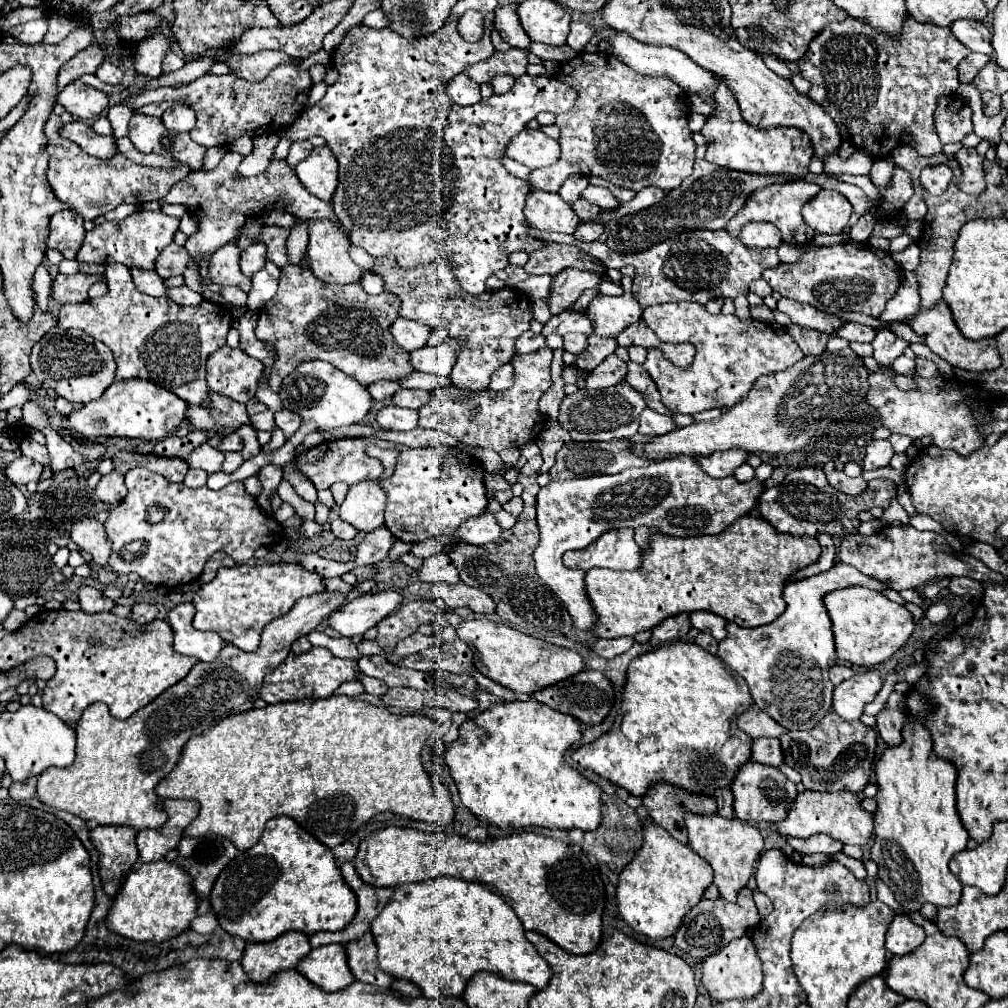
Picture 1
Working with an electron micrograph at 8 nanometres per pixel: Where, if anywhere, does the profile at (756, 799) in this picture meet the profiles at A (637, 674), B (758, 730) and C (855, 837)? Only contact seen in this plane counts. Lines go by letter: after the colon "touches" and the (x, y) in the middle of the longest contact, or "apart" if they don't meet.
A: touches (737, 770)
B: apart
C: touches (787, 809)

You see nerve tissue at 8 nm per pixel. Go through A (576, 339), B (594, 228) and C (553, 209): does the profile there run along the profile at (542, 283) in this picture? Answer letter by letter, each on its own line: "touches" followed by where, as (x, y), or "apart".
A: apart
B: apart
C: apart

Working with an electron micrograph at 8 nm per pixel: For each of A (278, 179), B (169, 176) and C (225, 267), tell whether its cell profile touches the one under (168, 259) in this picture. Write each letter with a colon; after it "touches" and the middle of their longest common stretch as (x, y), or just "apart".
A: touches (187, 252)
B: apart
C: apart

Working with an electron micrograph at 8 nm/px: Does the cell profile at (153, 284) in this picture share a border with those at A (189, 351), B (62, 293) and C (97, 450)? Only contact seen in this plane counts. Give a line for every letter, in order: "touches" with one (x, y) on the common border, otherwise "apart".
A: touches (140, 290)
B: apart
C: apart

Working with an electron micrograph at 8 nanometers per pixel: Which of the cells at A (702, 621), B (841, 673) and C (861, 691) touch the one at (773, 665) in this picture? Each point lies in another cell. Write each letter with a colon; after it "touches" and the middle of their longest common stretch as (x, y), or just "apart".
A: touches (726, 632)
B: touches (829, 676)
C: touches (831, 697)

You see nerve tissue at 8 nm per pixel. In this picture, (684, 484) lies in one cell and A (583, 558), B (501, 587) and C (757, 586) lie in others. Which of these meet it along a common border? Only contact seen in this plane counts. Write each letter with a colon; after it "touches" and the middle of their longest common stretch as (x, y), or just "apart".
A: touches (588, 545)
B: touches (535, 566)
C: touches (703, 535)

